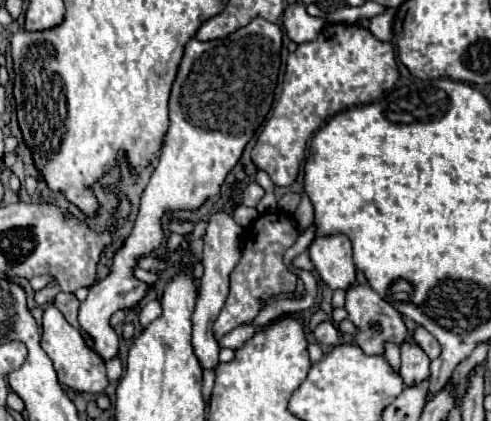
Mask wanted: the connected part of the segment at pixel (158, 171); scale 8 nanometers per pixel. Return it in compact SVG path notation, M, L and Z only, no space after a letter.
M255 17L247 27L241 27L239 31L227 35L225 39L215 39L215 41L191 39L185 45L185 55L179 65L179 73L173 83L171 99L169 99L171 125L165 137L165 145L161 149L161 157L151 175L151 181L147 189L143 191L139 215L135 219L133 231L125 239L123 247L115 253L109 275L89 287L89 295L81 303L81 309L79 309L79 323L93 337L95 351L105 361L113 359L119 351L119 336L113 334L113 329L109 327L111 315L119 309L133 309L149 291L149 285L135 277L135 269L143 255L157 251L165 243L167 237L163 231L163 217L175 211L199 209L209 197L219 193L227 173L237 165L245 145L255 135L255 129L265 121L271 109L271 103L273 103L275 87L277 87L279 65L281 65L281 45L283 45L283 33L279 25L269 23L261 17Z

